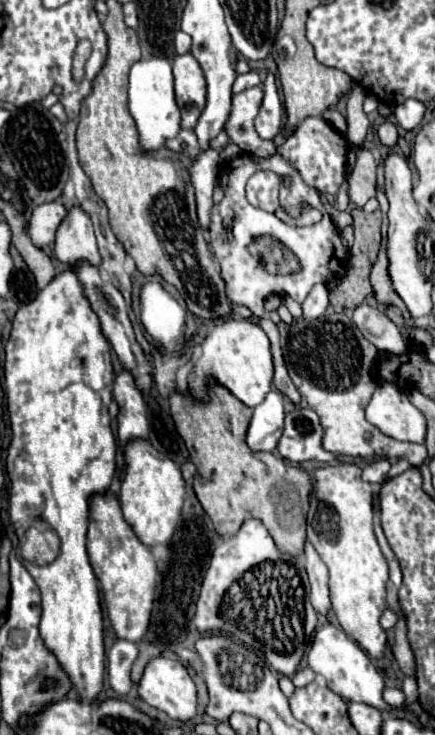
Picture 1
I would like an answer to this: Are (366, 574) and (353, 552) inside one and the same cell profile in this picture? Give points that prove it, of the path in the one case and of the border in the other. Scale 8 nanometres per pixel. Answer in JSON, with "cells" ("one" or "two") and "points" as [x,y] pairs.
{"cells":"one","points":[[358,563]]}

